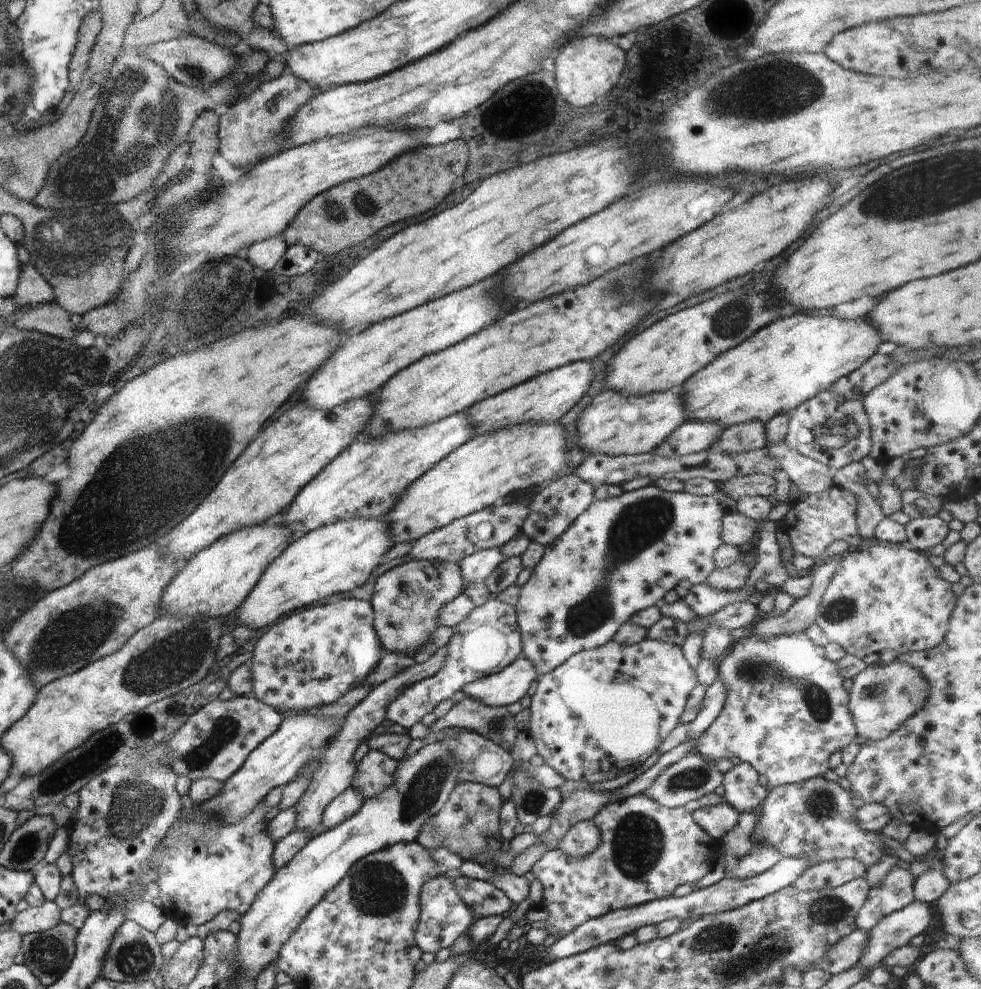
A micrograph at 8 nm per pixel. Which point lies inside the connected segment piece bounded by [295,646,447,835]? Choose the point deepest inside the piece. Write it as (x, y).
(335, 773)

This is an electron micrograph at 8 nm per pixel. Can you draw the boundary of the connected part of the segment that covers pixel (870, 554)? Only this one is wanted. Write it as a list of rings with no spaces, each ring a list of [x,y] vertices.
[[[872,543],[870,546],[846,554],[837,564],[822,595],[815,623],[826,634],[829,642],[844,648],[847,654],[863,659],[868,654],[878,654],[886,648],[902,653],[929,651],[944,640],[949,620],[957,603],[951,584],[942,580],[925,553],[901,545]]]

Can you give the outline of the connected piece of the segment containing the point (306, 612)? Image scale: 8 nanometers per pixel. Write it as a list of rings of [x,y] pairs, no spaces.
[[[341,599],[322,606],[312,605],[297,610],[274,624],[255,644],[249,662],[251,694],[254,698],[274,707],[278,712],[304,712],[309,708],[333,703],[345,692],[362,685],[376,668],[384,651],[374,628],[374,609],[364,599]]]

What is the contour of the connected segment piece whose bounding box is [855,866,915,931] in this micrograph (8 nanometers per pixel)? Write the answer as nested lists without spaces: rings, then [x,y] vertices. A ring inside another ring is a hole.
[[[892,867],[884,876],[881,883],[875,884],[867,896],[863,907],[858,911],[856,926],[858,929],[869,931],[882,917],[892,914],[894,911],[906,908],[915,901],[913,893],[913,882],[915,878],[910,871],[901,867]]]

